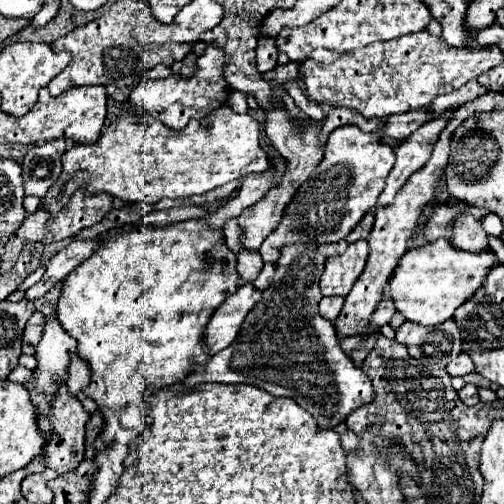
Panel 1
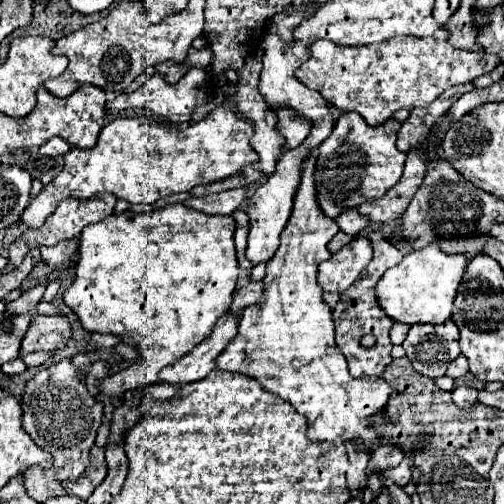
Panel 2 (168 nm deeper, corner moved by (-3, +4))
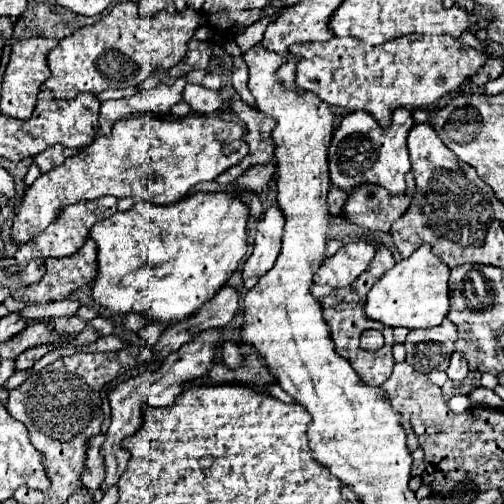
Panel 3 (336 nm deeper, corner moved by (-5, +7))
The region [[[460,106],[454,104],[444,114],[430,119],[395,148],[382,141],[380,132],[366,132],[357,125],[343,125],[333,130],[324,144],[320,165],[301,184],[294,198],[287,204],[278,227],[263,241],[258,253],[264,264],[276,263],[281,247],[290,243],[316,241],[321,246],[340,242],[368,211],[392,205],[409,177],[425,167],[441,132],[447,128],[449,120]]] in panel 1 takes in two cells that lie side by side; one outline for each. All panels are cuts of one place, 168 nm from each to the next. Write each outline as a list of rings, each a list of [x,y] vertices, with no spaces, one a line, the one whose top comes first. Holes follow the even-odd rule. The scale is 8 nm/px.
[[[454,104],[444,114],[430,119],[429,122],[413,131],[408,139],[395,146],[395,166],[389,172],[385,188],[377,199],[376,207],[392,205],[397,193],[405,185],[409,177],[425,167],[441,132],[447,128],[449,120],[454,117],[455,110],[460,106],[460,104]]]
[[[343,125],[333,130],[324,144],[320,165],[301,184],[287,204],[278,227],[263,241],[258,253],[264,264],[276,263],[281,247],[290,243],[316,241],[321,246],[344,240],[368,211],[375,210],[395,162],[394,147],[382,141],[380,132],[366,132],[357,125]]]

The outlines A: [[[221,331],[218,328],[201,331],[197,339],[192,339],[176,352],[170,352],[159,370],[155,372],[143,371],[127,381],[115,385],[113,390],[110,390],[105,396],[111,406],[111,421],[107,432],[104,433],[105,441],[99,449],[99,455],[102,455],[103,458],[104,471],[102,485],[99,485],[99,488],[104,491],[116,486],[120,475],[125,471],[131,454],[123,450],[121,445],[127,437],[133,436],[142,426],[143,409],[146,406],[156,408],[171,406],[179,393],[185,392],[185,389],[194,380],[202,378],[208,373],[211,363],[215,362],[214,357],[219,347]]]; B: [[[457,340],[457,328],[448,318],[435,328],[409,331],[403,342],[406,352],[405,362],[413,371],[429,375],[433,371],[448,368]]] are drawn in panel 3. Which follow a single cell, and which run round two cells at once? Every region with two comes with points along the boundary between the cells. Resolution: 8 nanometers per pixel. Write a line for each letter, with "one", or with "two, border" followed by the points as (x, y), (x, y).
A: one
B: one

